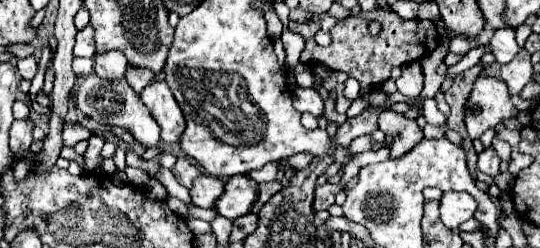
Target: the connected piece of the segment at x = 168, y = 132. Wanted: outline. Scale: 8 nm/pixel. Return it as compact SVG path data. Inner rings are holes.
M153 82L141 92L141 102L149 108L155 122L161 126L161 140L167 144L177 144L179 134L183 134L185 118L171 94L167 82Z

